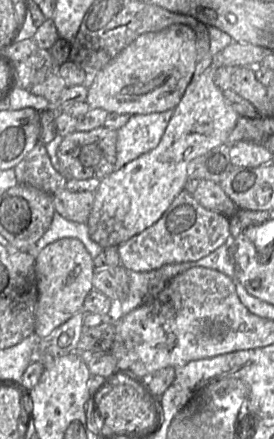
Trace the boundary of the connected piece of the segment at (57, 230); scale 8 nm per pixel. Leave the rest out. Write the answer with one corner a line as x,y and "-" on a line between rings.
55,211
47,231
26,253
36,258
44,247
62,238
76,238
80,240
92,259
97,257
103,250
101,246
90,238
86,223
69,221

